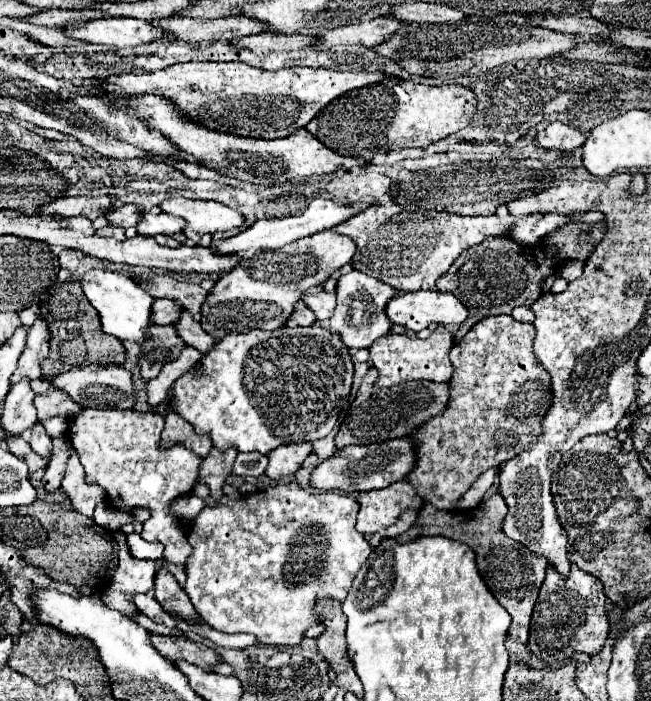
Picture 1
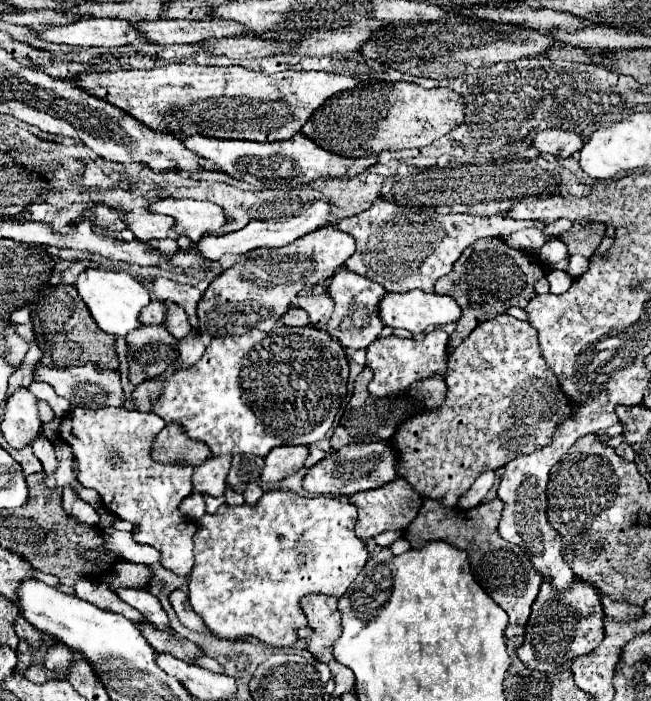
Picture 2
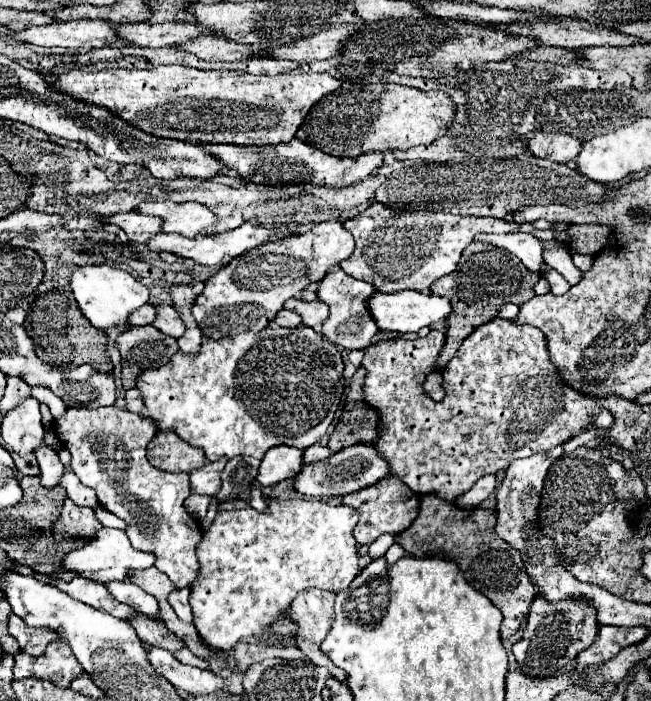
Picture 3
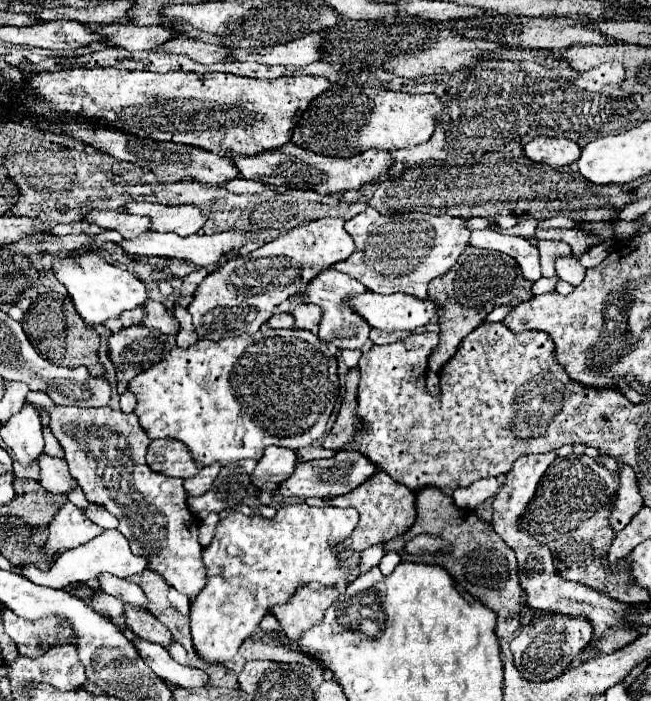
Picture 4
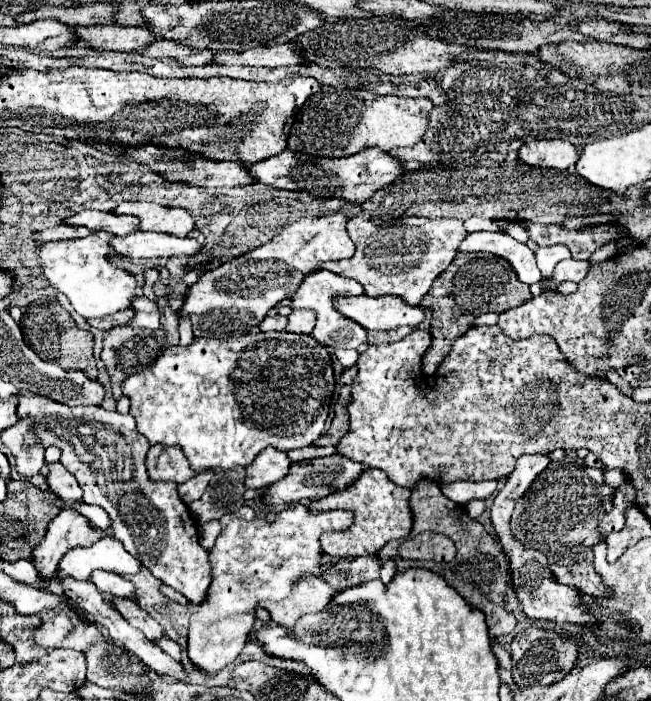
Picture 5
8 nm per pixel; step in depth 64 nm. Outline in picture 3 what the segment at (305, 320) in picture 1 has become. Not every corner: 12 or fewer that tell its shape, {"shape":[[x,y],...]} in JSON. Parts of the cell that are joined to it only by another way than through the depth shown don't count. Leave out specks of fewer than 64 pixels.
{"shape":[[280,310],[274,322],[278,326],[298,326],[300,316]]}

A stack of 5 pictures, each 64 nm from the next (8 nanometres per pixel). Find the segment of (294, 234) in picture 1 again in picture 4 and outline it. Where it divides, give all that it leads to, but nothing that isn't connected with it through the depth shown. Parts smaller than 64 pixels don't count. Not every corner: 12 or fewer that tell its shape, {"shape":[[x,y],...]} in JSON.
{"shape":[[144,232],[118,244],[130,256],[182,258],[212,268],[256,232]]}

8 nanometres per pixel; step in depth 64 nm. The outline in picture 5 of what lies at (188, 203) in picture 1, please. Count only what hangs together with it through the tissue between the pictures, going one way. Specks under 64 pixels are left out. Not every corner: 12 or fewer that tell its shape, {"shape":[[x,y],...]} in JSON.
{"shape":[[120,202],[114,214],[140,220],[138,230],[186,238],[194,230],[182,208]]}

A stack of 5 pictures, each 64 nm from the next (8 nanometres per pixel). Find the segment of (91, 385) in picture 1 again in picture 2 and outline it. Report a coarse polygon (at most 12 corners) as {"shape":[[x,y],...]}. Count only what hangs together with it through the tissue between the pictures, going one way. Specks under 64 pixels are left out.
{"shape":[[96,364],[48,368],[50,384],[72,406],[122,406],[120,374]]}

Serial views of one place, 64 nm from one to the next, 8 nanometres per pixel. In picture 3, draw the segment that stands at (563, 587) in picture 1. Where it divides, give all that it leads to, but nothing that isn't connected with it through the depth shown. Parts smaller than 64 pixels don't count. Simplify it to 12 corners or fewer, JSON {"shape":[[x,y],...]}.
{"shape":[[534,600],[512,646],[530,678],[554,676],[598,636],[588,604]]}

